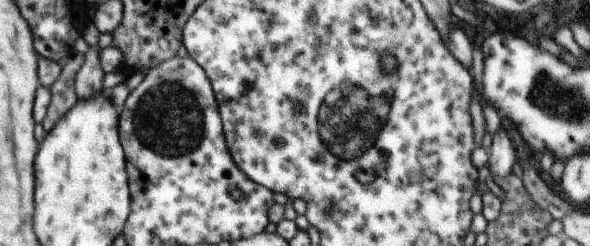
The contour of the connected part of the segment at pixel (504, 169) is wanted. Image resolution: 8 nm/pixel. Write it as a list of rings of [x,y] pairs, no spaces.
[[[500,127],[493,136],[492,146],[487,152],[492,177],[506,177],[512,172],[512,167],[518,161],[517,152],[504,127]]]

